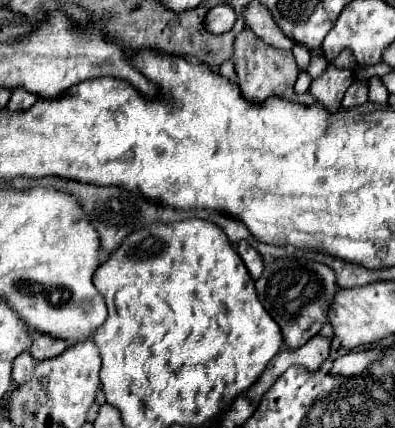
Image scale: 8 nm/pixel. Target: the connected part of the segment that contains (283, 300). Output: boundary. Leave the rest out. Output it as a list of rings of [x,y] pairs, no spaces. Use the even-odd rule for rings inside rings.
[[[271,260],[265,264],[261,278],[255,282],[257,296],[263,308],[279,324],[283,342],[289,350],[297,350],[303,342],[319,334],[319,330],[329,322],[333,298],[339,290],[335,274],[329,266],[315,260]]]

